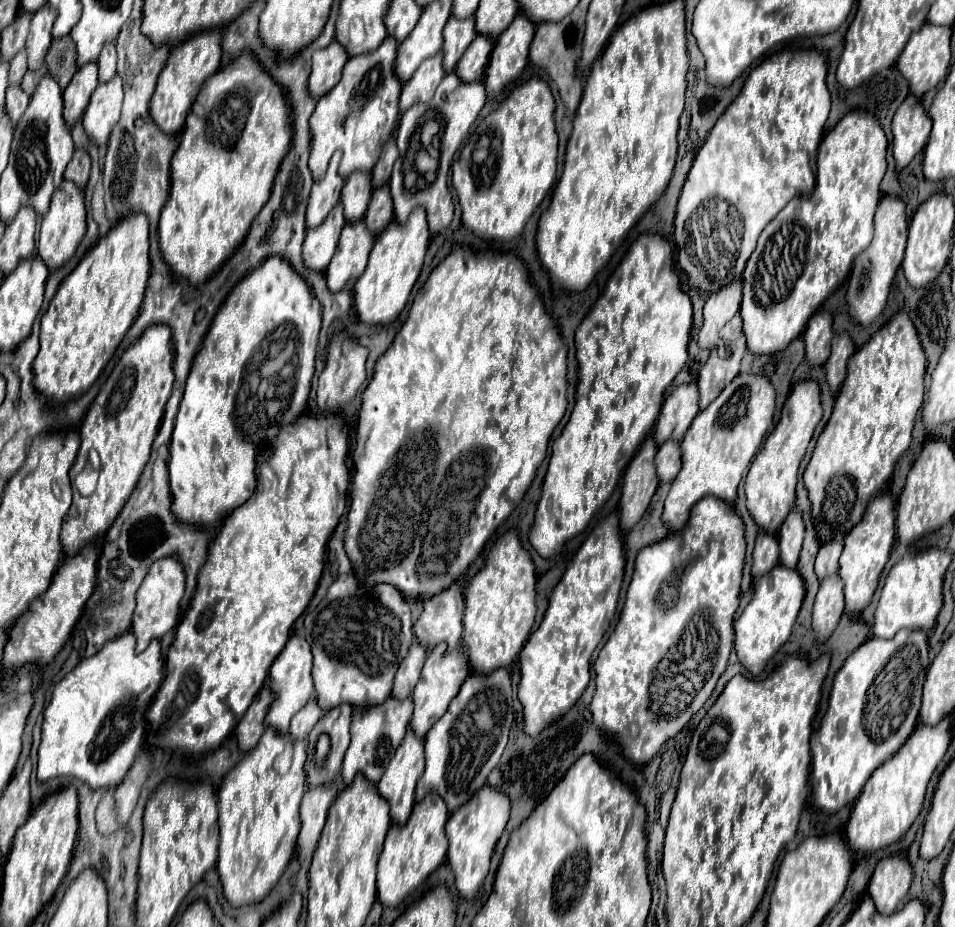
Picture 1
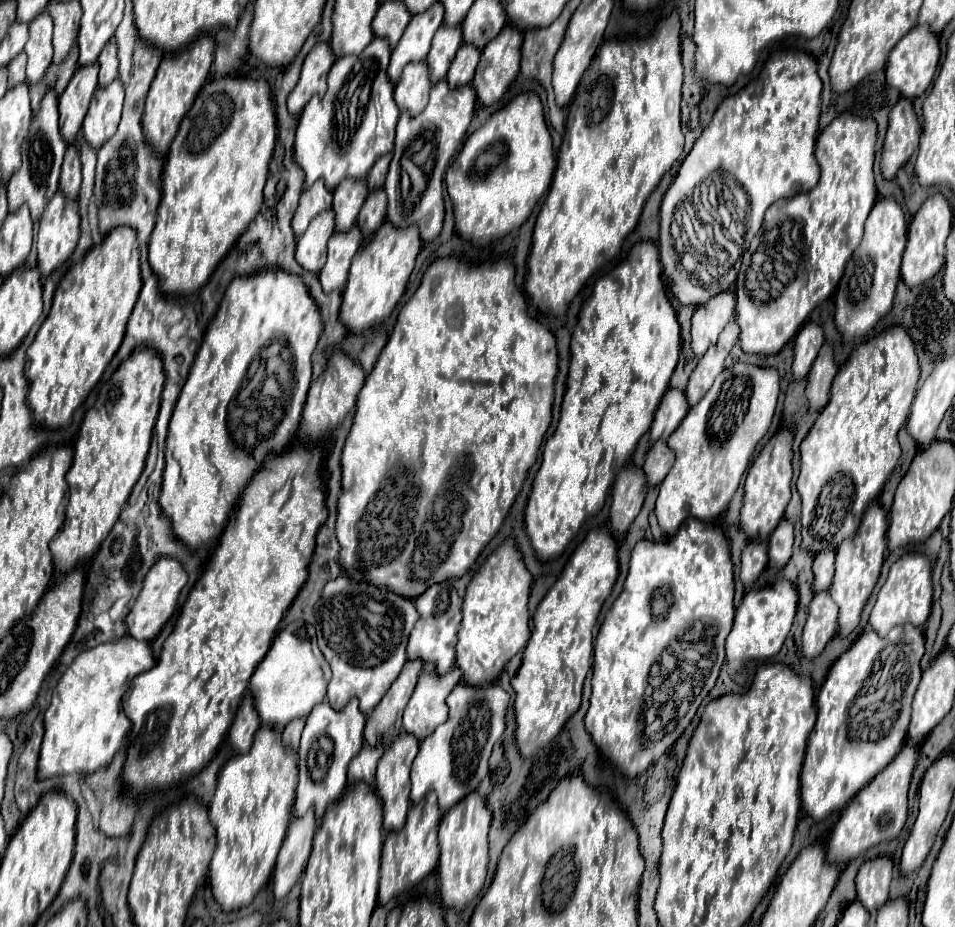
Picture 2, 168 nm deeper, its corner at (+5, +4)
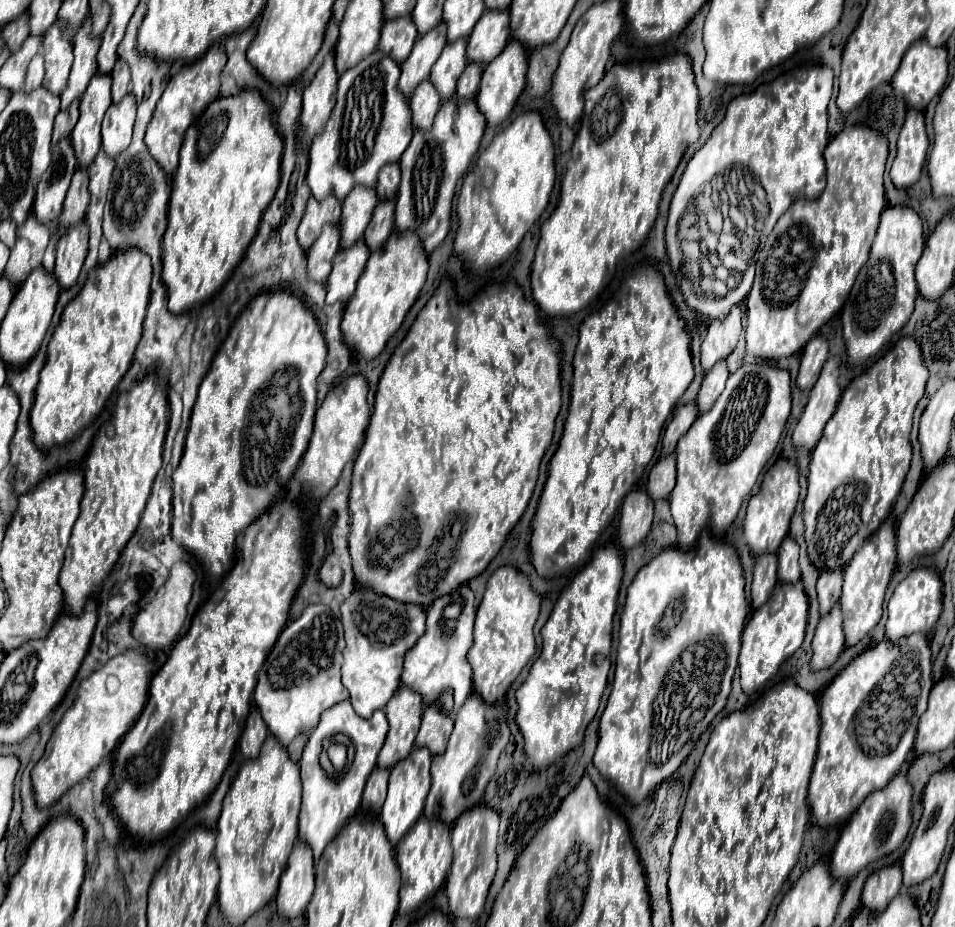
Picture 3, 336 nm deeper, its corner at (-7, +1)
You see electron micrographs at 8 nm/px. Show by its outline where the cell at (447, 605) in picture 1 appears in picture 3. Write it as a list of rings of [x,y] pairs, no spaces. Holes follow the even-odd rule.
[[[459,590],[457,602],[461,602],[461,614],[455,622],[445,624],[443,622],[443,610],[451,604],[451,596],[443,596],[437,598],[429,610],[427,610],[427,632],[423,634],[423,638],[419,638],[419,642],[411,648],[411,652],[405,658],[405,668],[401,674],[401,686],[409,686],[413,690],[417,690],[423,696],[425,704],[433,704],[439,694],[447,688],[453,690],[455,696],[455,706],[453,712],[457,712],[461,708],[461,704],[465,702],[465,698],[471,694],[471,666],[467,660],[467,652],[471,648],[471,636],[473,636],[473,622],[475,622],[475,604],[473,604],[473,596],[471,592],[465,594]]]

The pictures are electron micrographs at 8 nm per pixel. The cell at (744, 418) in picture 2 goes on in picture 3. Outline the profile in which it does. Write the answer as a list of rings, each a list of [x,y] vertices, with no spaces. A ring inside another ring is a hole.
[[[743,364],[729,376],[723,394],[717,398],[709,412],[699,414],[695,426],[677,444],[677,486],[669,498],[671,516],[677,528],[677,544],[681,550],[689,550],[697,540],[705,524],[711,524],[715,534],[723,534],[735,520],[745,496],[755,486],[759,472],[771,458],[781,432],[791,412],[791,386],[789,372],[767,364]]]

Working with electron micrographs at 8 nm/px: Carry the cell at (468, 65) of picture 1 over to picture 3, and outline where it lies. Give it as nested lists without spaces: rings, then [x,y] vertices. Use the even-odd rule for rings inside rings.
[[[469,62],[467,68],[463,70],[459,82],[457,82],[457,98],[459,100],[469,100],[475,98],[477,90],[479,90],[479,78],[483,74],[483,66],[479,66],[477,62]]]

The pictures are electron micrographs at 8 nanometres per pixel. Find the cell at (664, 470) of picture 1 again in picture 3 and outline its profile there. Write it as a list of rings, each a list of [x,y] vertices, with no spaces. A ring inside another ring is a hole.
[[[675,454],[663,456],[655,462],[647,478],[647,492],[653,500],[669,498],[671,490],[675,488]]]

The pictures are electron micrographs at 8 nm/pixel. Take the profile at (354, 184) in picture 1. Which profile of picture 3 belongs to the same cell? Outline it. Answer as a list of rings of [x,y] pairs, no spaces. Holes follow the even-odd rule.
[[[355,186],[349,192],[349,196],[343,202],[343,214],[341,214],[341,222],[339,222],[341,248],[355,244],[363,236],[363,230],[367,228],[377,202],[379,200],[375,198],[373,188]]]

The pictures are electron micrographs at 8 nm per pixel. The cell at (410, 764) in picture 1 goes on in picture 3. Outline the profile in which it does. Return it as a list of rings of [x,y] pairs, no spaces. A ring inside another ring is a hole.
[[[415,748],[405,760],[397,762],[391,768],[387,800],[385,800],[383,810],[379,814],[379,820],[385,828],[385,834],[387,834],[387,840],[391,842],[391,846],[397,846],[397,842],[407,834],[407,830],[411,830],[411,826],[417,822],[417,818],[423,812],[423,804],[425,804],[425,798],[427,798],[427,792],[429,792],[429,786],[431,786],[429,766],[431,766],[429,750]]]

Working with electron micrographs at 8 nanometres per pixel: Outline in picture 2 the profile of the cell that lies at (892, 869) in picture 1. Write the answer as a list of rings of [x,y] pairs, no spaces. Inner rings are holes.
[[[877,857],[865,861],[857,873],[857,901],[867,907],[867,911],[877,911],[883,907],[889,895],[889,885],[893,879],[893,861],[887,857]]]

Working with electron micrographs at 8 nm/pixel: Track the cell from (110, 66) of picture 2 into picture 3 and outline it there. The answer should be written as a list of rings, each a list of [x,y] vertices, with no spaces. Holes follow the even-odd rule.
[[[119,58],[115,62],[111,78],[113,78],[113,102],[119,102],[127,94],[127,90],[129,90],[129,78],[131,78],[129,76],[129,64],[123,58]]]

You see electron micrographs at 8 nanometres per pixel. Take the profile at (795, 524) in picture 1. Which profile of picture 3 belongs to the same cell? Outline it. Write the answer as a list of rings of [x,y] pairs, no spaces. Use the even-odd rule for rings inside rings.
[[[787,536],[779,550],[777,550],[777,556],[779,556],[779,570],[777,570],[777,576],[781,582],[791,582],[795,584],[799,578],[801,578],[801,568],[799,568],[799,544],[795,542],[795,538]]]

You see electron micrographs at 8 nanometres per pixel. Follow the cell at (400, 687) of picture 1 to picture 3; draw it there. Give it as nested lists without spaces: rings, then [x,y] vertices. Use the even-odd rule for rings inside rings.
[[[401,686],[383,708],[389,722],[387,740],[379,752],[377,764],[383,768],[391,768],[395,762],[403,760],[415,746],[415,736],[421,724],[423,698],[411,690]]]

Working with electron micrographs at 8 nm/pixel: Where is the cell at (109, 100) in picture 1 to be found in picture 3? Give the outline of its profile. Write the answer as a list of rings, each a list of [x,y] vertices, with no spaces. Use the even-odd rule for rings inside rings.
[[[129,92],[121,102],[111,104],[101,126],[103,150],[109,158],[117,158],[131,142],[135,122],[135,96]]]

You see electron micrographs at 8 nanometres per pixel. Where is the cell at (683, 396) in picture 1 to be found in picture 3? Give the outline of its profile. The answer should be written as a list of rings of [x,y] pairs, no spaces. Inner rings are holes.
[[[687,402],[687,404],[677,406],[677,410],[675,410],[671,422],[667,424],[665,434],[663,434],[663,456],[671,454],[675,450],[679,438],[691,428],[697,414],[699,414],[699,410],[697,410],[695,402]]]

